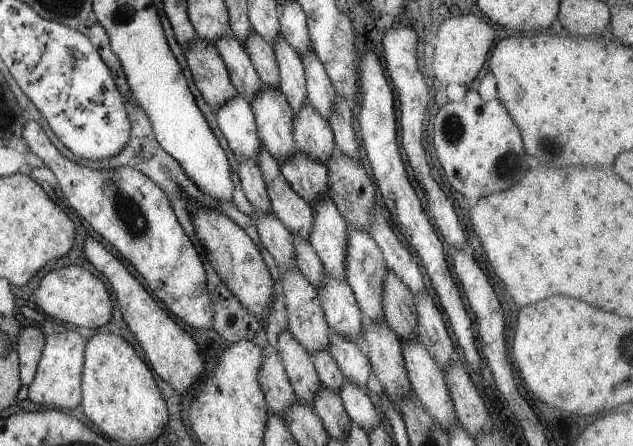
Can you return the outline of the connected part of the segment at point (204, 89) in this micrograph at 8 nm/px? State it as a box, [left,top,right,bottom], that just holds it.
[183,38,236,113]

